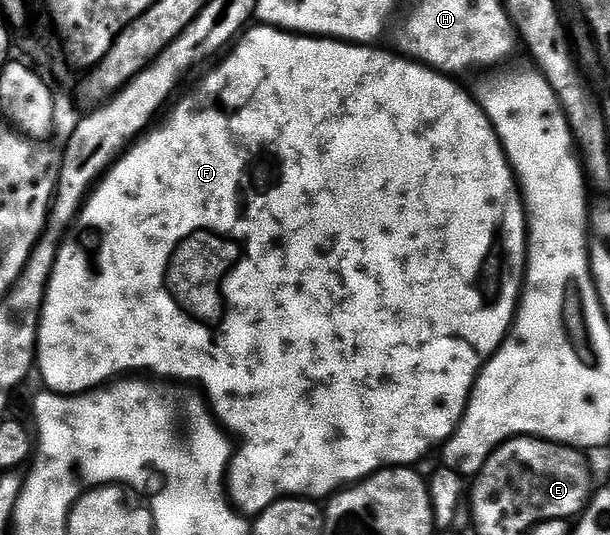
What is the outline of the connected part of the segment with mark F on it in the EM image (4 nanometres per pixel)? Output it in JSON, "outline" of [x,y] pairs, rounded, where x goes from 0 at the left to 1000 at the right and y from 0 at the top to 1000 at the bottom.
{"outline":[[[410,49],[410,50],[405,50],[405,52],[403,52],[403,54],[402,54],[402,58],[398,58],[398,60],[397,60],[397,62],[395,62],[395,67],[393,67],[393,73],[392,73],[392,75],[390,75],[390,77],[389,77],[389,80],[385,80],[385,82],[384,82],[384,84],[382,84],[382,88],[379,88],[379,90],[377,90],[377,92],[375,92],[375,95],[372,95],[372,97],[370,97],[370,99],[369,99],[369,103],[366,103],[366,105],[364,105],[364,107],[362,107],[362,110],[364,110],[364,108],[366,108],[366,112],[364,112],[364,114],[361,114],[361,116],[359,116],[359,120],[357,120],[357,121],[354,121],[354,123],[352,123],[352,127],[351,127],[351,129],[348,129],[348,131],[346,131],[346,135],[344,135],[344,136],[341,136],[341,138],[339,138],[339,142],[338,142],[338,144],[334,144],[334,146],[333,146],[333,150],[331,150],[331,151],[328,151],[328,153],[326,153],[326,157],[325,157],[325,159],[321,159],[321,161],[320,161],[320,164],[318,164],[318,166],[315,166],[315,168],[313,168],[313,172],[311,172],[311,174],[308,174],[308,176],[307,176],[307,179],[305,179],[305,181],[302,181],[302,183],[300,183],[300,187],[298,187],[298,189],[295,189],[295,191],[293,191],[293,194],[292,194],[292,196],[289,196],[289,198],[287,198],[287,202],[285,202],[285,204],[282,204],[282,206],[280,206],[280,209],[279,209],[279,219],[275,219],[275,221],[274,221],[274,224],[272,224],[272,226],[269,226],[269,228],[267,228],[267,232],[266,232],[266,239],[259,239],[259,241],[256,241],[256,239],[257,239],[257,237],[254,237],[254,239],[252,239],[252,241],[251,241],[251,243],[246,243],[246,245],[241,245],[241,247],[239,247],[239,249],[238,249],[238,252],[234,252],[234,254],[233,254],[233,256],[231,256],[231,260],[228,260],[228,262],[226,262],[226,264],[225,264],[225,265],[221,265],[221,267],[218,267],[218,269],[215,269],[215,271],[213,271],[213,275],[211,275],[211,277],[208,277],[208,279],[207,279],[207,282],[205,282],[205,284],[202,284],[202,286],[200,286],[200,290],[198,290],[198,292],[195,292],[195,293],[193,293],[193,297],[192,297],[192,299],[189,299],[189,301],[187,301],[187,305],[185,305],[185,307],[182,307],[182,308],[180,308],[180,320],[179,320],[179,321],[175,321],[175,323],[174,323],[174,327],[172,327],[172,329],[169,329],[169,331],[167,331],[167,335],[166,335],[166,336],[162,336],[162,338],[161,338],[161,342],[159,342],[159,346],[157,346],[157,350],[156,350],[156,351],[154,351],[154,353],[152,353],[152,357],[149,357],[149,361],[148,361],[148,364],[146,364],[146,366],[143,366],[143,370],[141,370],[141,379],[139,379],[139,381],[136,381],[136,385],[134,385],[134,393],[133,393],[133,396],[130,396],[130,400],[128,400],[128,407],[126,407],[126,411],[123,411],[123,413],[121,413],[121,417],[120,417],[120,421],[118,421],[118,424],[116,424],[116,428],[115,428],[115,432],[113,432],[113,434],[110,434],[110,437],[108,437],[108,447],[107,447],[107,449],[103,449],[103,452],[102,452],[102,462],[100,462],[100,464],[97,464],[97,467],[95,467],[95,480],[93,480],[93,482],[92,482],[92,497],[90,497],[90,499],[89,499],[89,503],[87,503],[87,505],[85,505],[85,520],[84,520],[84,521],[82,521],[82,525],[80,525],[80,527],[79,527],[79,542],[77,542],[77,544],[75,544],[75,555],[74,555],[74,557],[72,557],[72,564],[70,564],[70,566],[69,566],[69,593],[67,593],[67,594],[66,594],[66,602],[64,602],[64,604],[62,604],[62,656],[61,656],[61,660],[59,660],[59,695],[61,695],[61,701],[64,701],[64,699],[66,699],[66,701],[69,701],[69,710],[70,710],[70,714],[72,714],[72,716],[75,716],[75,718],[70,718],[70,720],[74,720],[74,723],[75,723],[75,725],[77,725],[77,727],[80,727],[80,731],[84,731],[84,733],[87,733],[87,735],[90,735],[90,736],[93,736],[93,738],[98,738],[98,740],[126,740],[126,738],[128,738],[128,735],[131,735],[131,733],[149,733],[149,731],[151,731],[151,727],[152,727],[152,725],[166,725],[166,723],[169,723],[169,721],[172,721],[172,720],[175,720],[175,718],[179,718],[179,716],[182,716],[182,712],[185,712],[185,710],[187,710],[187,708],[189,708],[189,707],[193,707],[193,705],[198,705],[198,703],[200,703],[200,701],[202,701],[202,699],[252,699],[252,697],[246,697],[246,695],[256,695],[256,697],[257,697],[257,699],[259,699],[259,701],[262,701],[262,703],[257,703],[257,705],[262,705],[262,707],[272,707],[272,705],[266,705],[266,703],[282,703],[282,705],[285,705],[285,707],[292,707],[292,708],[295,708],[295,710],[292,710],[292,712],[295,712],[295,714],[316,714],[316,716],[318,716],[318,718],[320,718],[320,720],[325,720],[325,718],[331,718],[331,720],[325,720],[325,721],[328,721],[328,725],[330,725],[330,731],[331,731],[331,733],[333,733],[333,735],[334,735],[334,740],[336,740],[336,746],[338,746],[338,748],[339,748],[339,750],[341,750],[341,753],[343,753],[343,757],[344,757],[344,761],[346,761],[346,764],[348,764],[348,768],[349,768],[349,772],[351,772],[351,776],[352,776],[352,779],[357,779],[357,781],[359,781],[359,783],[361,783],[361,785],[362,785],[362,787],[364,787],[364,789],[366,789],[366,791],[370,791],[370,793],[375,793],[375,791],[374,791],[374,789],[380,789],[380,794],[379,794],[379,798],[380,798],[380,807],[382,807],[382,813],[384,813],[384,815],[385,815],[385,813],[389,813],[389,811],[390,811],[390,809],[392,809],[392,807],[397,807],[397,815],[403,815],[403,845],[397,845],[397,852],[387,852],[387,864],[385,864],[385,867],[384,867],[384,869],[380,869],[380,871],[382,871],[382,875],[384,875],[384,890],[382,890],[382,893],[380,893],[380,895],[379,895],[379,899],[380,899],[380,901],[382,901],[382,903],[384,903],[384,912],[382,912],[382,914],[380,914],[380,916],[379,916],[379,920],[377,920],[377,921],[374,921],[374,927],[375,927],[375,933],[377,933],[377,935],[379,935],[379,936],[380,936],[380,942],[382,942],[382,948],[384,948],[384,950],[385,950],[385,951],[389,951],[389,955],[390,955],[390,957],[392,957],[392,959],[397,959],[397,961],[402,961],[402,963],[403,963],[403,964],[405,964],[405,966],[410,966],[410,968],[416,968],[416,966],[421,966],[421,963],[423,963],[423,959],[426,959],[426,957],[431,957],[431,955],[433,955],[433,953],[434,953],[434,950],[438,950],[438,948],[439,948],[439,946],[446,946],[446,944],[448,944],[448,942],[451,942],[451,940],[452,940],[452,936],[456,936],[456,935],[459,935],[459,933],[464,933],[464,931],[523,931],[523,929],[521,929],[521,927],[530,927],[530,931],[539,931],[539,929],[543,929],[543,927],[546,927],[546,925],[549,925],[549,921],[552,921],[552,920],[554,920],[554,918],[556,918],[556,916],[559,916],[559,914],[562,914],[562,912],[566,912],[566,910],[569,910],[569,908],[572,908],[572,907],[575,907],[575,905],[585,905],[585,903],[587,903],[587,899],[589,899],[589,897],[597,897],[597,895],[600,895],[600,892],[602,892],[602,890],[610,890],[610,888],[613,888],[613,884],[616,884],[616,882],[625,882],[625,880],[626,880],[626,877],[630,877],[630,875],[643,875],[643,873],[648,873],[648,871],[679,871],[679,869],[684,869],[684,865],[682,865],[682,864],[684,864],[684,860],[685,860],[685,858],[689,858],[689,856],[690,856],[690,852],[698,852],[698,850],[702,850],[702,849],[703,849],[703,845],[705,845],[705,843],[708,843],[708,841],[710,841],[710,837],[711,837],[711,836],[713,836],[713,837],[711,837],[711,843],[713,843],[713,839],[716,839],[716,837],[718,837],[718,836],[720,836],[720,834],[723,834],[723,832],[726,832],[726,830],[730,830],[730,828],[731,828],[731,824],[733,824],[733,822],[736,822],[736,821],[738,821],[738,815],[739,815],[739,811],[741,811],[741,809],[743,809],[743,807],[746,807],[746,804],[749,804],[749,802],[751,802],[751,791],[754,791],[754,789],[756,789],[756,787],[757,787],[757,778],[759,778],[759,774],[761,774],[761,772],[764,772],[764,761],[766,761],[766,759],[767,759],[767,751],[769,751],[769,750],[770,750],[770,738],[772,738],[772,736],[774,736],[774,729],[775,729],[775,727],[777,727],[777,718],[779,718],[779,716],[780,716],[780,714],[782,714],[782,710],[784,710],[784,703],[785,703],[785,701],[787,701],[787,699],[789,699],[789,697],[790,697],[790,688],[792,688],[792,684],[793,684],[793,682],[797,682],[797,680],[798,680],[798,679],[800,679],[800,677],[802,677],[802,673],[805,673],[805,671],[807,671],[807,669],[808,669],[808,667],[810,667],[810,660],[811,660],[811,658],[815,658],[815,656],[816,656],[816,650],[818,650],[818,647],[821,647],[821,643],[825,643],[825,641],[826,641],[826,637],[830,637],[830,628],[831,628],[831,624],[834,624],[834,622],[836,622],[836,607],[838,607],[838,606],[841,606],[841,604],[843,604],[843,587],[844,587],[844,583],[848,583],[848,579],[849,579],[849,563],[851,563],[851,559],[852,559],[852,555],[854,555],[854,551],[856,551],[856,542],[857,542],[857,536],[859,536],[859,518],[861,518],[861,512],[862,512],[862,450],[864,450],[864,447],[866,447],[866,436],[864,436],[864,432],[862,432],[862,383],[861,383],[861,381],[857,381],[857,378],[856,378],[856,363],[854,363],[854,357],[852,357],[852,353],[851,353],[851,350],[849,350],[849,338],[848,338],[848,335],[846,335],[846,331],[844,331],[844,325],[843,325],[843,318],[841,318],[841,314],[838,314],[838,310],[836,310],[836,299],[834,299],[834,295],[831,295],[831,292],[830,292],[830,282],[828,282],[828,280],[825,280],[825,277],[823,277],[823,267],[821,267],[821,265],[820,265],[820,258],[818,258],[818,256],[816,256],[816,252],[815,252],[815,250],[813,250],[813,243],[811,243],[811,241],[810,241],[810,237],[808,237],[808,236],[807,236],[807,228],[805,228],[805,226],[803,226],[803,222],[800,222],[800,221],[798,221],[798,219],[797,219],[797,215],[795,215],[795,213],[793,213],[793,206],[792,206],[792,204],[790,204],[790,202],[789,202],[789,198],[785,198],[785,194],[784,194],[784,189],[782,189],[782,185],[779,185],[779,181],[777,181],[777,179],[775,179],[775,178],[772,178],[772,174],[770,174],[770,179],[769,179],[769,176],[767,176],[767,174],[764,174],[764,172],[762,172],[762,168],[761,168],[761,166],[757,166],[757,164],[756,164],[756,161],[754,161],[754,159],[751,159],[751,157],[749,157],[749,153],[748,153],[748,151],[744,151],[744,150],[749,150],[749,148],[744,148],[744,146],[739,146],[739,144],[738,144],[738,142],[736,142],[736,140],[731,140],[731,138],[726,138],[726,136],[723,136],[723,135],[713,135],[713,133],[711,133],[711,129],[710,129],[710,127],[702,127],[702,125],[698,125],[698,121],[697,121],[697,120],[689,120],[689,118],[685,118],[685,114],[684,114],[684,112],[680,112],[680,110],[677,110],[677,108],[667,108],[667,107],[666,107],[666,105],[664,105],[664,103],[659,103],[659,101],[651,101],[651,103],[652,103],[652,105],[644,105],[644,101],[643,101],[643,99],[639,99],[639,97],[625,97],[625,93],[623,93],[623,92],[620,92],[620,90],[613,90],[613,88],[620,88],[620,86],[602,86],[602,84],[597,84],[597,82],[590,82],[590,80],[585,80],[585,79],[569,79],[569,77],[564,77],[564,75],[551,75],[551,73],[546,73],[546,71],[523,71],[523,69],[518,69],[518,67],[503,67],[503,65],[500,65],[500,64],[484,64],[484,62],[480,62],[480,60],[470,60],[470,58],[467,58],[467,56],[464,56],[464,54],[461,54],[461,52],[444,52],[444,50],[441,50],[441,49],[421,49],[421,50],[423,50],[423,52],[416,52],[416,50],[418,50],[418,49]]]}

